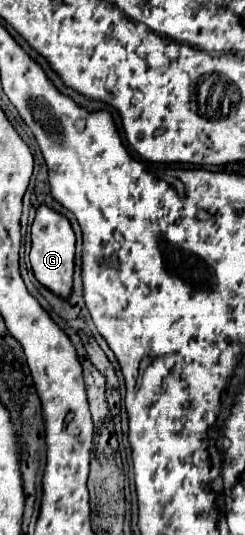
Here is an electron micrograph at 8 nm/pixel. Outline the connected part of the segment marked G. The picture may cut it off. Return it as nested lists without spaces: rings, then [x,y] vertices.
[[[40,204],[36,208],[34,224],[32,224],[32,250],[30,250],[30,266],[40,284],[50,288],[54,294],[68,298],[72,290],[72,274],[74,274],[74,230],[70,220],[56,212],[54,208]]]

